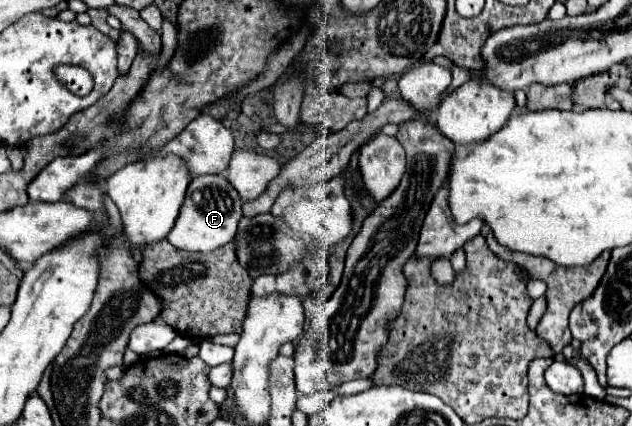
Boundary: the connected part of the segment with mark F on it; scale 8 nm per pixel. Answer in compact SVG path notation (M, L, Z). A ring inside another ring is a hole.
M199 175L191 181L189 189L187 189L187 197L185 203L179 211L179 217L173 225L173 229L167 235L167 241L183 251L189 253L209 253L215 251L223 245L227 245L237 231L237 223L243 217L241 213L241 197L239 193L233 189L233 185L229 185L229 181L223 175ZM193 193L201 193L201 203L193 201Z

